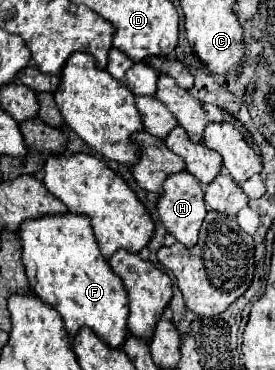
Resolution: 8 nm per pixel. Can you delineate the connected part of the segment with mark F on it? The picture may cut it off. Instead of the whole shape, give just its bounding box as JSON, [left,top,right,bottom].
[19,212,129,346]

